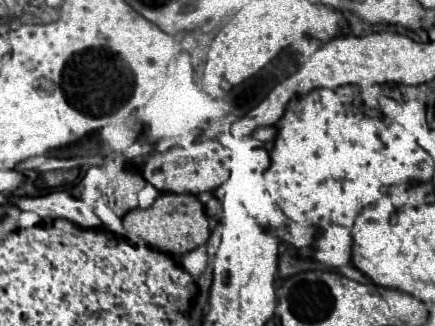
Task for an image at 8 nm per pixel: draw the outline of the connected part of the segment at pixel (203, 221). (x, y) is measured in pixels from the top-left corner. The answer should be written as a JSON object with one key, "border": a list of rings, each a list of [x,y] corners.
{"border":[[[160,194],[150,208],[134,208],[124,218],[124,230],[130,240],[142,240],[146,246],[158,248],[162,252],[170,252],[174,256],[182,256],[188,250],[208,242],[210,238],[210,220],[204,212],[204,204],[192,194]]]}

